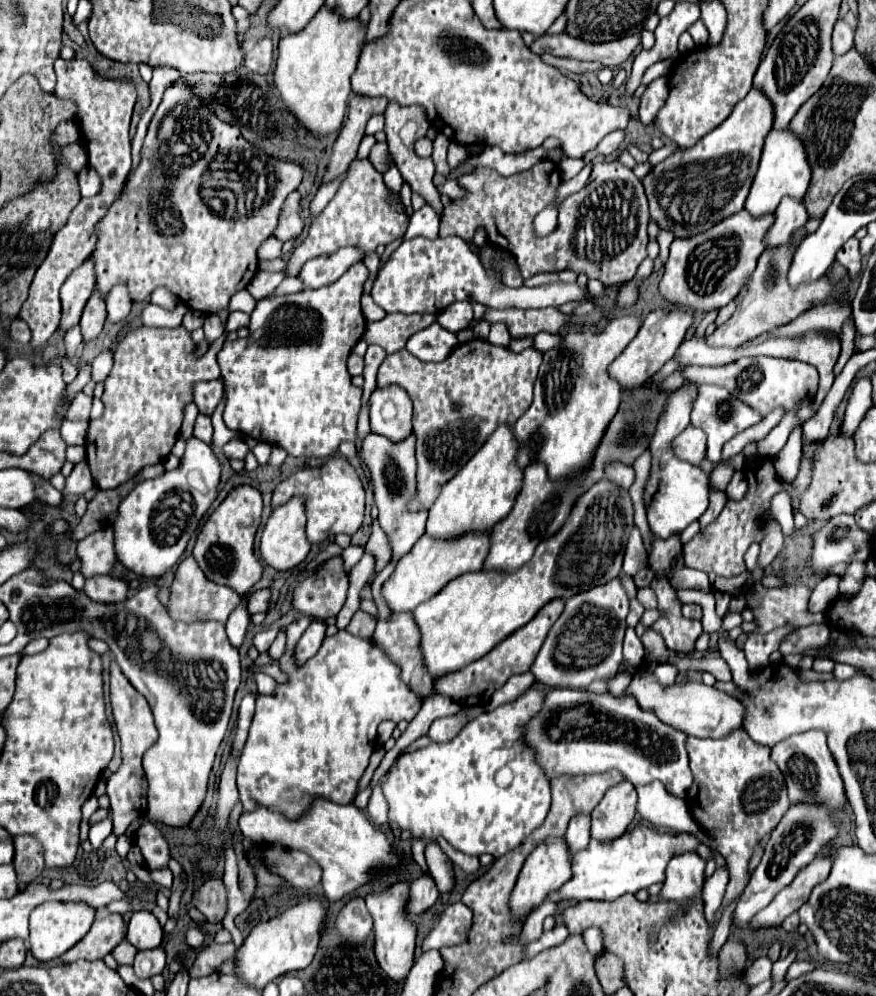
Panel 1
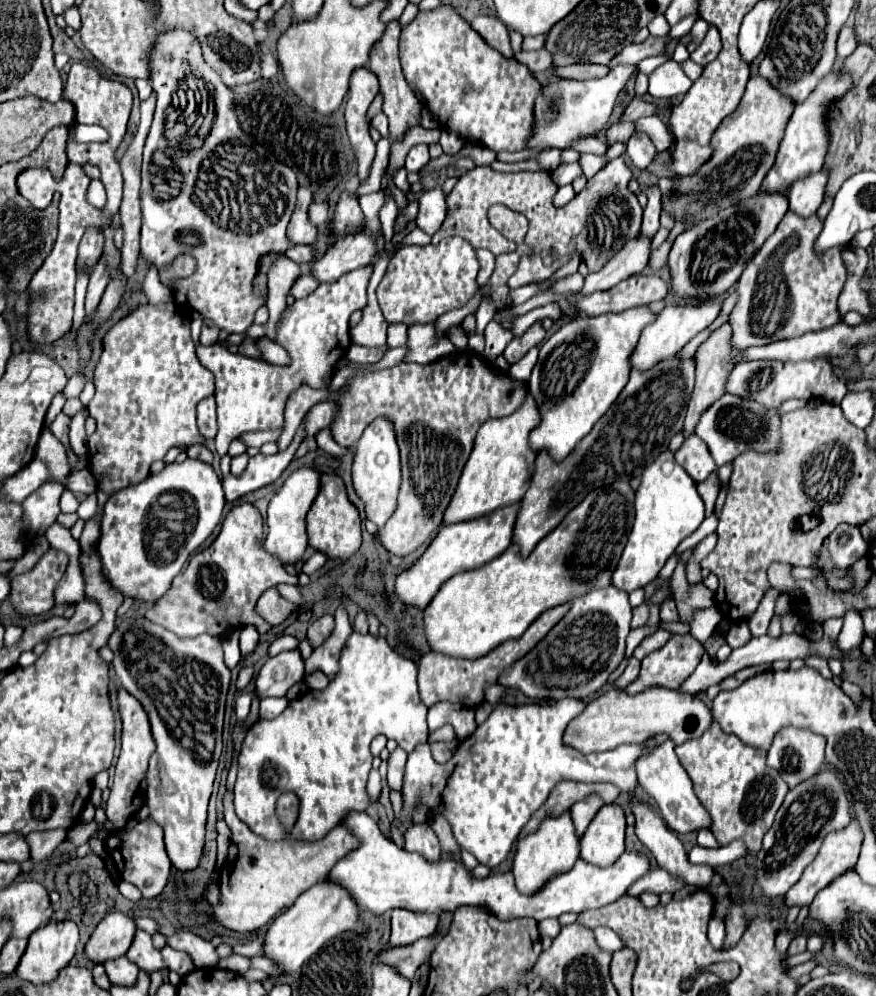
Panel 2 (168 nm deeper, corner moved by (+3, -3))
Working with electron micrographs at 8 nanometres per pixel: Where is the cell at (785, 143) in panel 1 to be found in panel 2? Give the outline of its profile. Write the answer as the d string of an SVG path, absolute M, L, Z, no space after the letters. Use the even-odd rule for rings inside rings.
M837 58L835 66L833 66L833 72L829 74L829 78L819 84L819 90L815 90L815 94L811 94L811 98L807 98L807 102L803 102L801 106L795 106L789 122L787 122L787 128L785 128L785 134L783 134L783 140L779 144L779 150L777 150L777 158L775 158L775 164L773 168L769 170L769 174L765 176L759 192L769 192L769 194L775 194L775 192L783 192L787 190L795 180L801 180L801 178L807 178L815 172L821 170L823 166L823 158L825 158L825 152L827 152L827 132L823 130L823 114L827 112L827 106L835 100L835 98L841 98L845 92L847 92L847 86L851 82L849 76L845 74L839 74L839 68L841 68L841 62Z

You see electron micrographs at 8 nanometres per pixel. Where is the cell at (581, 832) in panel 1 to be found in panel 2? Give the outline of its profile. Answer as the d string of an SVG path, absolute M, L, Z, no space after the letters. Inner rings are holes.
M591 796L591 798L585 798L583 802L577 802L575 806L571 806L571 820L573 820L573 826L575 826L575 834L581 838L583 832L587 830L589 822L593 820L593 816L597 814L597 810L603 806L603 800L599 796Z

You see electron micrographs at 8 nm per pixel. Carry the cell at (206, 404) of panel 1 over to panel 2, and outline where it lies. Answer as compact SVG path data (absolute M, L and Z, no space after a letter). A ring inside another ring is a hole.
M215 396L203 398L197 404L197 426L199 432L205 438L213 438L217 434L217 422L215 422Z

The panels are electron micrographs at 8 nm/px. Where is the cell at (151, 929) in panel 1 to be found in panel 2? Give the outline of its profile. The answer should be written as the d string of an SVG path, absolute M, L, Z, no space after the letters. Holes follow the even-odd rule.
M137 930L135 932L135 938L131 942L131 948L127 950L127 958L131 962L135 962L141 970L145 972L155 972L155 970L161 970L165 968L165 962L161 958L161 952L157 948L153 948L153 942L151 942L151 934L145 932L145 930Z

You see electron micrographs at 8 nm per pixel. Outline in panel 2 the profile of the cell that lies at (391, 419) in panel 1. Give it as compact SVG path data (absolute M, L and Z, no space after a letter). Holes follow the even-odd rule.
M375 418L359 438L355 446L355 460L353 460L353 484L361 500L365 502L367 520L383 528L389 516L395 512L397 494L401 484L401 462L399 462L399 446L395 438L395 428L387 418Z

